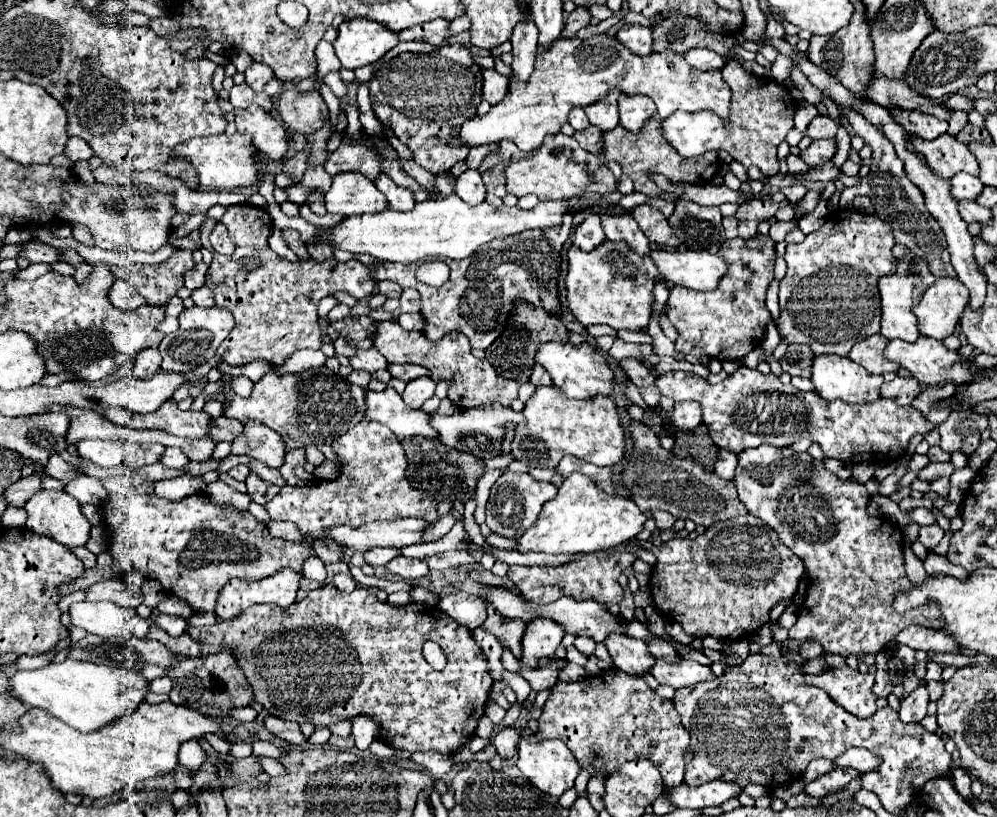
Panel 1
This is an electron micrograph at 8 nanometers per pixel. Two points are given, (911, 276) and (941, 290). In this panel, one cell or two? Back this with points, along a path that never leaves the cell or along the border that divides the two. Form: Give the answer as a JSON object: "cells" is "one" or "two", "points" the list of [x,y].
{"cells":"two","points":[[921,336],[918,329],[918,318],[914,315],[913,308],[922,300],[926,289],[934,284],[936,278]]}

